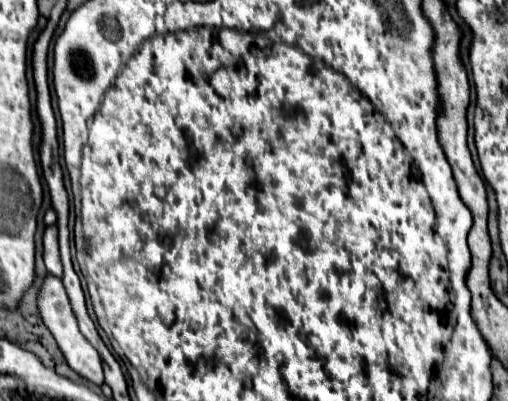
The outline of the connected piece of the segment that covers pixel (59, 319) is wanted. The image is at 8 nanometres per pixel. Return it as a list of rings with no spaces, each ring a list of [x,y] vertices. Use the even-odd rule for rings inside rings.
[[[47,276],[45,278],[45,284],[41,288],[41,294],[39,294],[39,312],[41,312],[41,318],[45,322],[45,326],[51,330],[51,334],[55,336],[67,364],[79,372],[81,376],[85,376],[87,380],[95,382],[95,384],[103,384],[103,366],[101,366],[101,358],[99,354],[95,352],[95,348],[91,348],[91,344],[83,338],[83,334],[79,332],[77,328],[77,320],[71,312],[71,304],[69,304],[69,298],[67,298],[67,292],[63,288],[63,282],[61,278],[55,278],[55,276]]]

